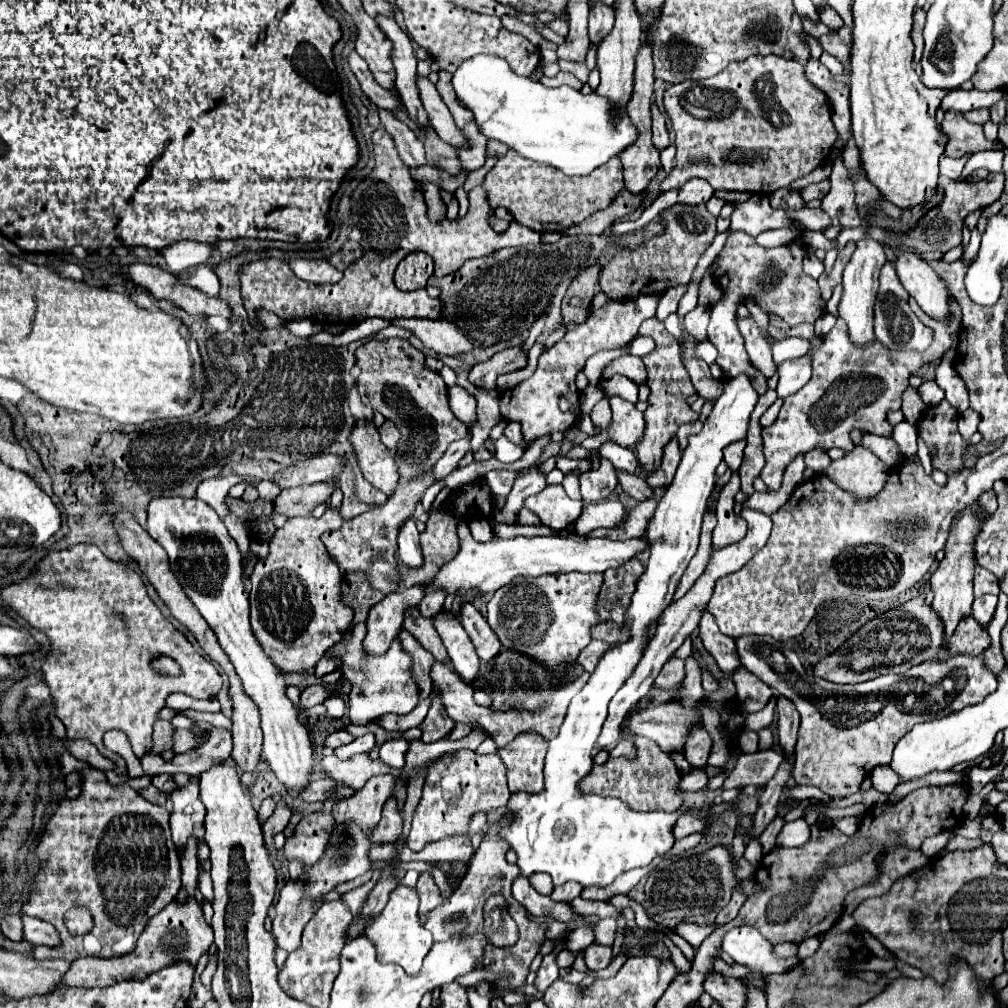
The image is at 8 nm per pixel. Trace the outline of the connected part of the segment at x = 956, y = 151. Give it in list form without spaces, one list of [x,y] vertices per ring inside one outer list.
[[[946,112],[942,128],[950,136],[946,146],[946,156],[950,158],[962,158],[964,154],[974,154],[978,150],[1004,150],[1000,140],[986,140],[982,126],[968,122],[960,112]]]

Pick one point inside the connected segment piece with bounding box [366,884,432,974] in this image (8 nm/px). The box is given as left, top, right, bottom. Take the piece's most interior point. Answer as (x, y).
(399, 937)

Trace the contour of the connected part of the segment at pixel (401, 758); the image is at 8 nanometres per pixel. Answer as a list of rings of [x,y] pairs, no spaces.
[[[390,740],[380,748],[380,760],[394,768],[402,768],[406,764],[408,748],[410,748],[408,740]]]

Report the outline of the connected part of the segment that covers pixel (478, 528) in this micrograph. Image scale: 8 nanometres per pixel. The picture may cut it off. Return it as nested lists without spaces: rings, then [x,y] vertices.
[[[474,517],[468,521],[468,527],[474,540],[485,543],[494,538],[491,526],[486,518]]]

